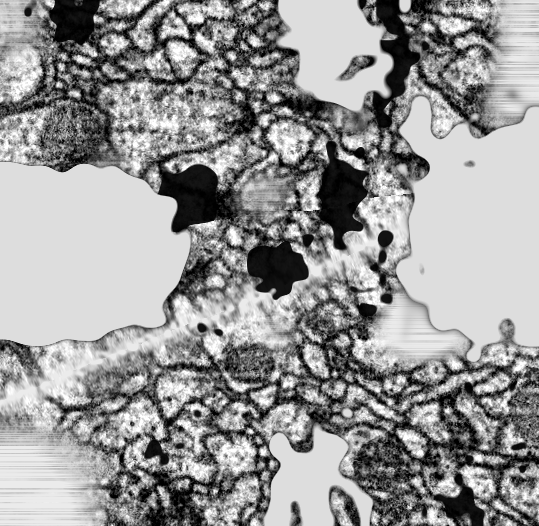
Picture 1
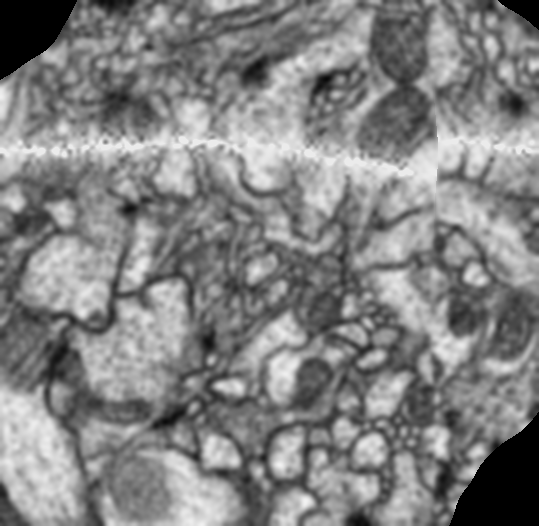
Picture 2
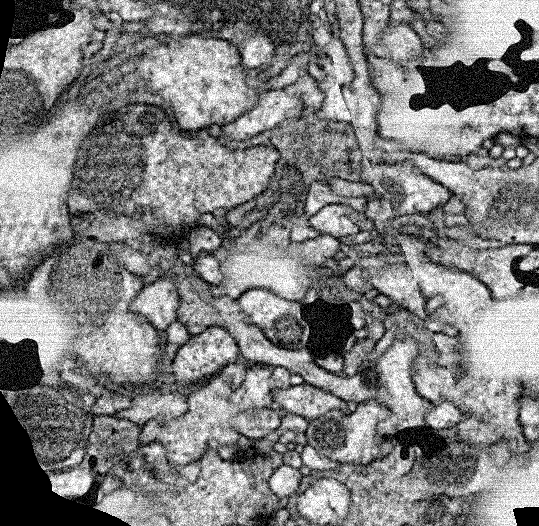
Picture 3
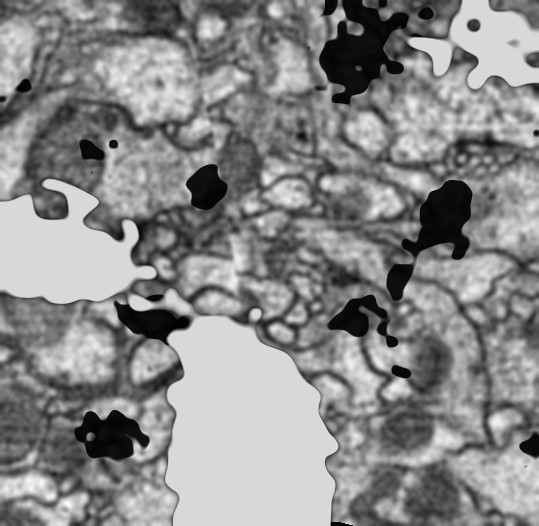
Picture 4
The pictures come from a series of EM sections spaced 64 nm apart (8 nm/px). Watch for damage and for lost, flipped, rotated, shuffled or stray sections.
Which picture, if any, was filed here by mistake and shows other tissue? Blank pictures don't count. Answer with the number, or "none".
none

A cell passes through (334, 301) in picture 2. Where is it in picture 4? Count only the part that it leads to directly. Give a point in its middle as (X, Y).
(273, 260)

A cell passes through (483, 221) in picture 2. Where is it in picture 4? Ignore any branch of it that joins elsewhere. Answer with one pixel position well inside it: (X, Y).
(462, 397)

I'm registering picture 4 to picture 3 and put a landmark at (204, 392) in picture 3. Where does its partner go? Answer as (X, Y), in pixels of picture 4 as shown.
(160, 391)

